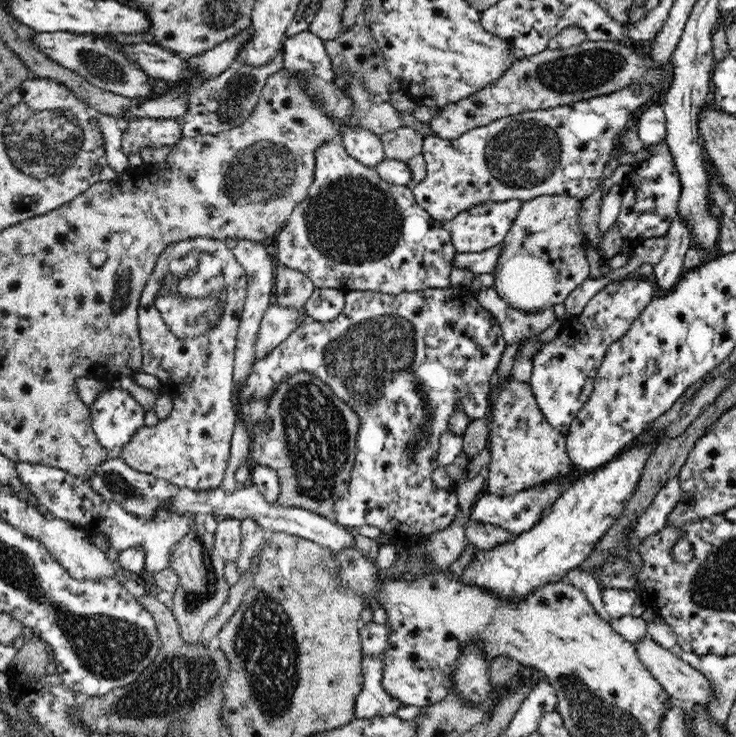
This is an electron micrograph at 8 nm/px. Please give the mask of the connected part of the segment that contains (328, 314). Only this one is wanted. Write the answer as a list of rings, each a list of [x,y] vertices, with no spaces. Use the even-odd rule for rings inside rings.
[[[315,288],[306,302],[306,314],[318,322],[330,322],[344,310],[344,293],[332,288]]]

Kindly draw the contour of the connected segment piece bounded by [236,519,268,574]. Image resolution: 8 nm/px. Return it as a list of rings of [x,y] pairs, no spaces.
[[[252,519],[240,520],[241,552],[237,557],[236,566],[240,574],[245,573],[252,565],[252,558],[259,556],[268,533]]]

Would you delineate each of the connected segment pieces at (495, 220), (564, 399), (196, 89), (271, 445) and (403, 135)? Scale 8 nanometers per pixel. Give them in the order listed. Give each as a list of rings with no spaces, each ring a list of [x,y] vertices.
[[[509,200],[506,202],[488,202],[464,210],[446,222],[452,237],[452,244],[458,253],[475,253],[500,245],[516,220],[516,216],[523,202],[521,200]]]
[[[635,274],[609,283],[589,300],[580,314],[565,321],[557,338],[540,345],[533,358],[533,372],[528,383],[552,428],[563,434],[569,432],[576,415],[594,390],[597,368],[600,368],[608,347],[630,330],[632,323],[656,296],[653,280]]]
[[[282,50],[275,54],[272,62],[266,66],[253,68],[252,66],[234,65],[220,76],[212,77],[206,82],[188,88],[188,112],[178,116],[175,121],[182,127],[183,136],[194,138],[204,134],[220,134],[224,130],[232,130],[244,124],[244,120],[252,114],[259,102],[259,96],[266,84],[268,76],[283,69],[284,57]]]
[[[296,372],[284,378],[270,398],[252,400],[248,404],[246,422],[253,432],[252,464],[269,466],[278,473],[281,487],[277,500],[279,505],[304,508],[332,519],[335,502],[348,491],[357,454],[360,418],[352,407],[338,398],[321,378]]]
[[[411,128],[397,129],[379,136],[386,158],[406,163],[423,150],[423,137]]]

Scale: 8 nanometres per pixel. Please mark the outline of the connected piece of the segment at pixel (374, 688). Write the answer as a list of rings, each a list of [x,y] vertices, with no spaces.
[[[384,652],[378,653],[377,655],[366,655],[363,656],[361,660],[361,673],[363,676],[362,692],[360,692],[359,697],[355,701],[355,713],[354,718],[376,718],[388,716],[388,714],[396,714],[399,708],[405,706],[402,701],[393,698],[386,690],[383,688],[383,668],[384,668]]]

